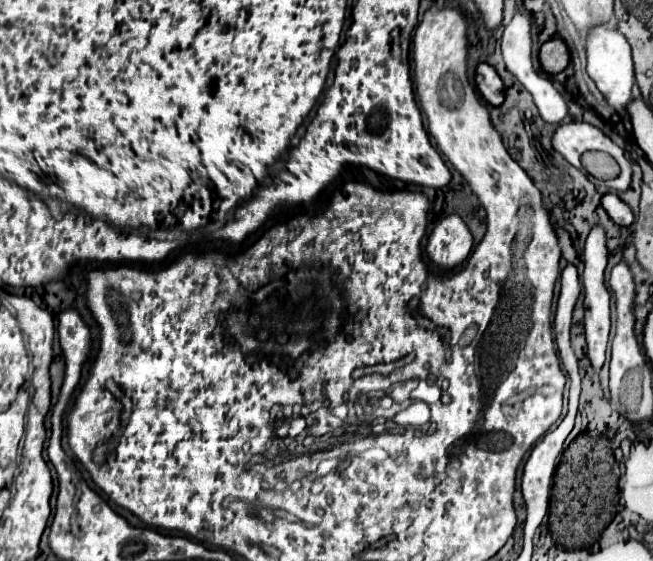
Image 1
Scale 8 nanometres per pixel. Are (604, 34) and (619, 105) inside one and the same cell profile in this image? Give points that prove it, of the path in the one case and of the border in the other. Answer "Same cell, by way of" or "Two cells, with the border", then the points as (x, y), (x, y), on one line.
Same cell, by way of (618, 95)

